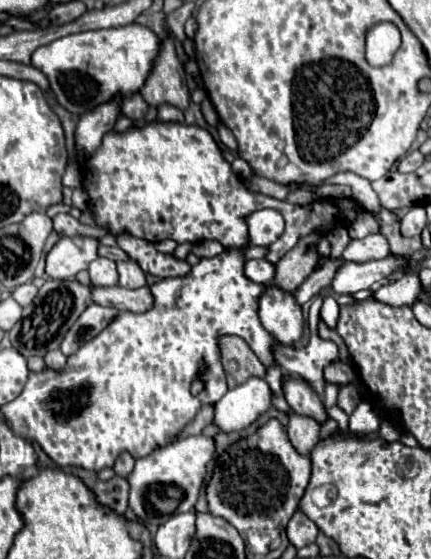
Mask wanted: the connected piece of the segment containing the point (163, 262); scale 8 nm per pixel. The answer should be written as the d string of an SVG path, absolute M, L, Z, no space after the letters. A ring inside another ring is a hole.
M117 234L115 236L117 240L117 246L123 248L131 260L135 260L143 272L147 274L153 274L157 278L169 278L169 276L183 276L189 272L189 264L183 262L183 260L177 260L173 254L163 254L163 252L157 252L155 246L147 240L141 240L137 236L131 236L131 234Z

